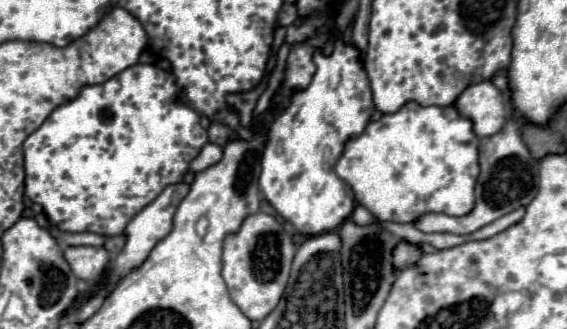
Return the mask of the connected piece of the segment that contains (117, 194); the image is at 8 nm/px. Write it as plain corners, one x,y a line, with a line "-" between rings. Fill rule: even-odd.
136,64
136,66
130,66
126,68
124,72
120,72
118,76
110,78
108,82
104,84
92,84
92,86
84,86
80,90
80,94
58,106
48,118
46,122
34,132
30,134
26,140
24,140
24,170
26,170
26,196
40,204
44,208
44,214
50,222
52,228
58,228
60,232
70,232
70,234
78,234
78,232
96,232
96,234
104,234
104,236
118,236
124,232
124,228
128,226
128,222
144,208
148,206
152,200
156,200
156,196
170,184
178,184
182,182
186,170
188,170
188,164
200,154
200,150
208,144
208,132
206,128
202,126
202,118
196,110
184,106
184,104
178,104
176,102
176,80
174,80
174,74
168,72
168,70
162,70
162,68
156,68
152,64

